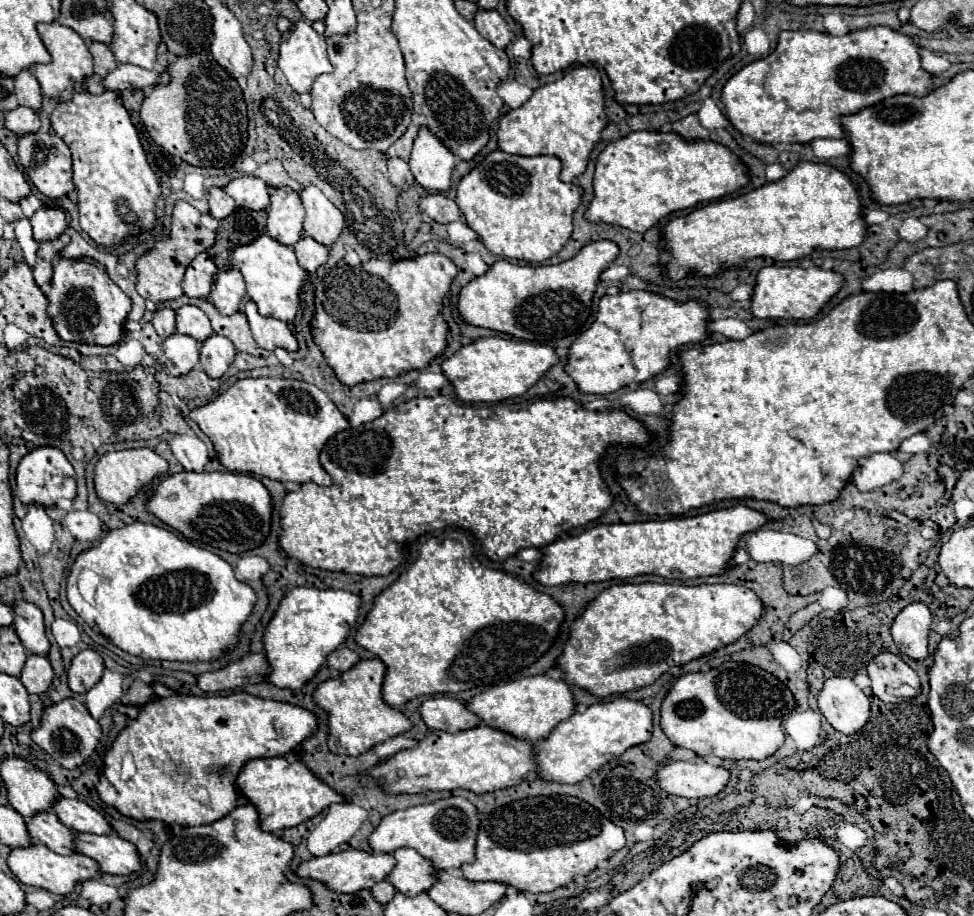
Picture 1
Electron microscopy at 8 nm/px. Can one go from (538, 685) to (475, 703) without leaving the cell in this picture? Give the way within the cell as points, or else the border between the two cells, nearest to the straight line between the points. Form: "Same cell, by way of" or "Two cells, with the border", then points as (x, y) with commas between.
Same cell, by way of (525, 682), (490, 698)

